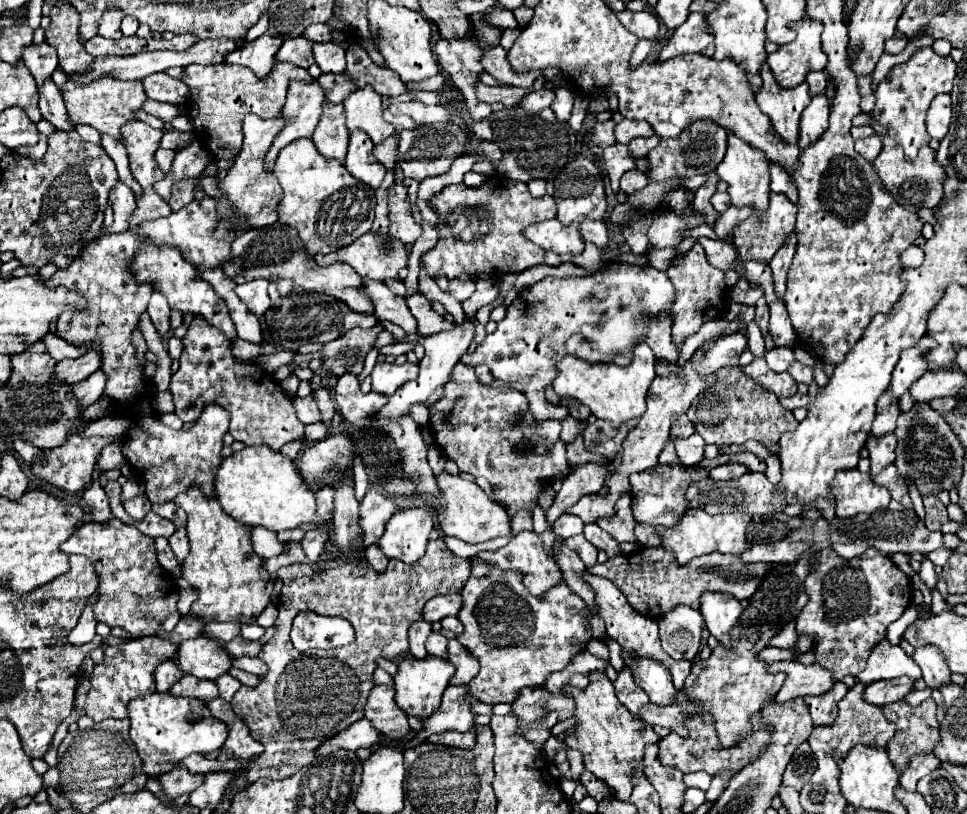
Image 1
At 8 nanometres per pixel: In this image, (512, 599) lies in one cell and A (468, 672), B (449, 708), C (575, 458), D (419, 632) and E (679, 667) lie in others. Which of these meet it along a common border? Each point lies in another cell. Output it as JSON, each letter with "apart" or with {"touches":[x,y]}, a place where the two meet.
{"A":{"touches":[472,654]},"B":{"touches":[471,692]},"C":"apart","D":"apart","E":{"touches":[604,623]}}

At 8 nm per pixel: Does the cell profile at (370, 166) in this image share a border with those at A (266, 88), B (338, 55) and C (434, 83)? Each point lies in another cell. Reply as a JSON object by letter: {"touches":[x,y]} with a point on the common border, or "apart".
{"A":"apart","B":"apart","C":"apart"}

